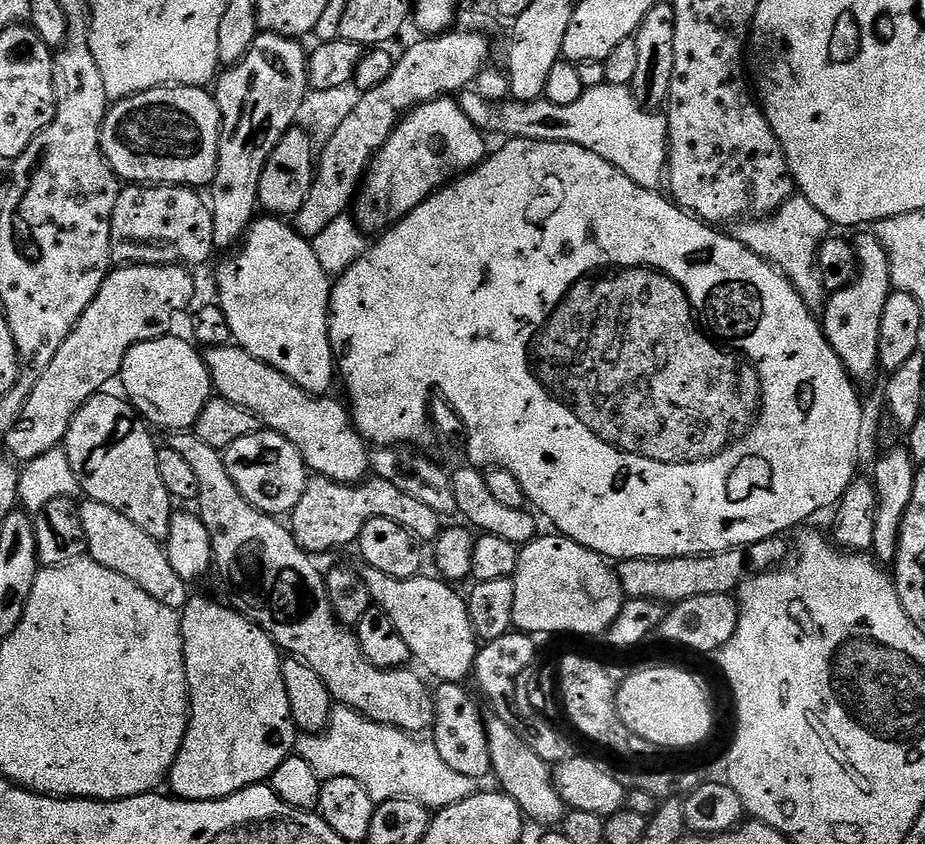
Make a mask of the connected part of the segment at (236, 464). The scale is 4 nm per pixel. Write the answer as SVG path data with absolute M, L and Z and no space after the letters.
M261 430L246 438L238 438L234 446L223 449L223 454L226 470L230 470L230 478L234 478L234 486L238 486L238 490L257 510L280 518L291 514L294 506L298 506L298 498L302 498L306 490L310 473L302 454L285 436Z

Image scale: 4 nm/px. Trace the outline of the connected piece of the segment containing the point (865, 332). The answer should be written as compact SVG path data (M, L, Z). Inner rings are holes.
M875 234L855 237L856 280L842 290L831 293L822 308L824 337L830 342L834 354L844 364L853 381L868 380L882 364L880 350L884 330L884 307L894 289L891 282L890 262L886 250Z

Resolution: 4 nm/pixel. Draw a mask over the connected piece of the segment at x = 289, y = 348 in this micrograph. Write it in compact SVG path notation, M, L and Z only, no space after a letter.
M271 214L253 220L244 234L242 243L231 253L229 260L220 264L216 272L216 292L220 309L230 322L232 339L254 358L266 362L274 370L286 374L306 393L328 394L332 379L338 376L338 365L332 354L328 333L328 308L332 304L332 286L328 272L322 270L318 254L314 254L312 241L297 234L295 227Z

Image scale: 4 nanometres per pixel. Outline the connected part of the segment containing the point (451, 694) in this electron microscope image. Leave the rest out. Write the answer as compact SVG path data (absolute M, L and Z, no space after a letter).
M444 682L434 692L434 719L430 729L431 743L436 745L442 762L452 770L475 780L491 773L489 742L487 725L480 716L480 710L468 694L467 690L458 682Z

